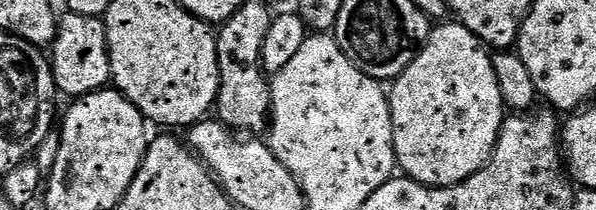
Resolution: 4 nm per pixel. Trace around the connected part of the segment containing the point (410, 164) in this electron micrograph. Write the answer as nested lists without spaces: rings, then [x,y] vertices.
[[[442,21],[435,27],[438,28],[427,37],[418,56],[388,87],[390,126],[394,129],[394,158],[397,166],[402,166],[406,170],[403,172],[417,183],[450,187],[453,183],[462,183],[471,173],[480,170],[494,152],[498,130],[504,118],[504,102],[491,56],[486,56],[482,48],[483,40],[457,21]]]

